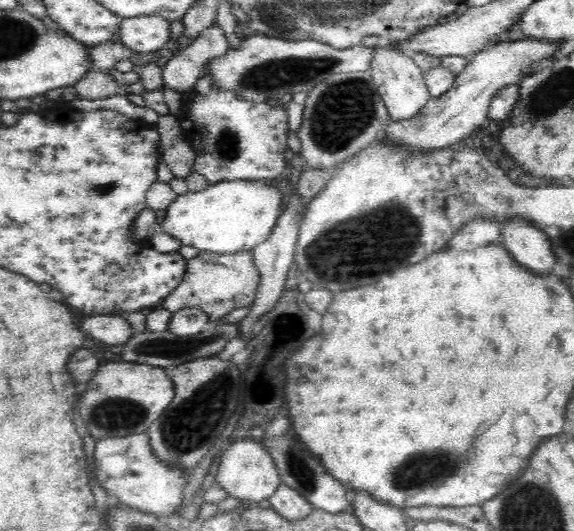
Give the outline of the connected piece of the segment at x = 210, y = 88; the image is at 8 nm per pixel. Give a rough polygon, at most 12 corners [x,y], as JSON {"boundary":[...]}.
{"boundary":[[204,74],[184,138],[210,185],[274,181],[288,164],[286,108]]}

